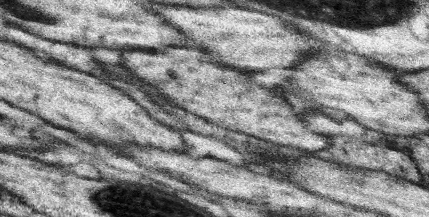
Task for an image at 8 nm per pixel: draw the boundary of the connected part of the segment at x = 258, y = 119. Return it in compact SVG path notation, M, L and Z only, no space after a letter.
M197 46L131 49L123 52L123 58L125 60L119 65L139 76L141 81L153 84L157 92L163 93L163 97L173 100L171 103L207 120L219 122L217 125L223 128L308 152L321 151L329 142L333 142L331 136L309 128L308 124L293 112L291 104L285 98L269 92L269 88L255 86L241 70L229 68L227 64L217 64L207 49Z

